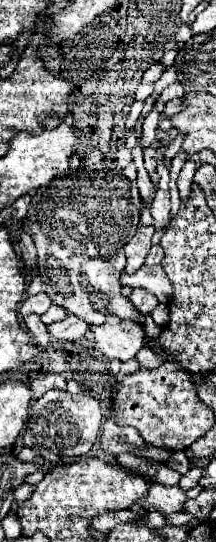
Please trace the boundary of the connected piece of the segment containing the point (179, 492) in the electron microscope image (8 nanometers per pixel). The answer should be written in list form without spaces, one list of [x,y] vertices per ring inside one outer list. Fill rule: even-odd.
[[[152,482],[150,484],[150,492],[146,498],[138,500],[140,504],[144,504],[144,508],[148,512],[154,512],[158,510],[160,514],[174,514],[174,512],[184,512],[184,504],[186,504],[188,496],[182,488],[178,486],[162,486],[162,484],[156,484]]]

